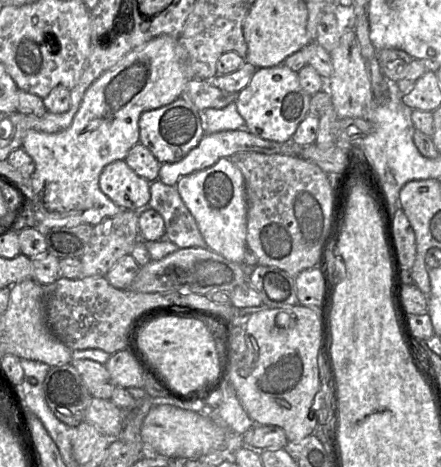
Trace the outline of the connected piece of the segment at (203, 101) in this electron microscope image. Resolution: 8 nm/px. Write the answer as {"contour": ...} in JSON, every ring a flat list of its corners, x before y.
{"contour":[[191,79,181,97,187,98,199,111,207,108,222,109,236,101,237,94,229,93,211,85,206,80]]}

